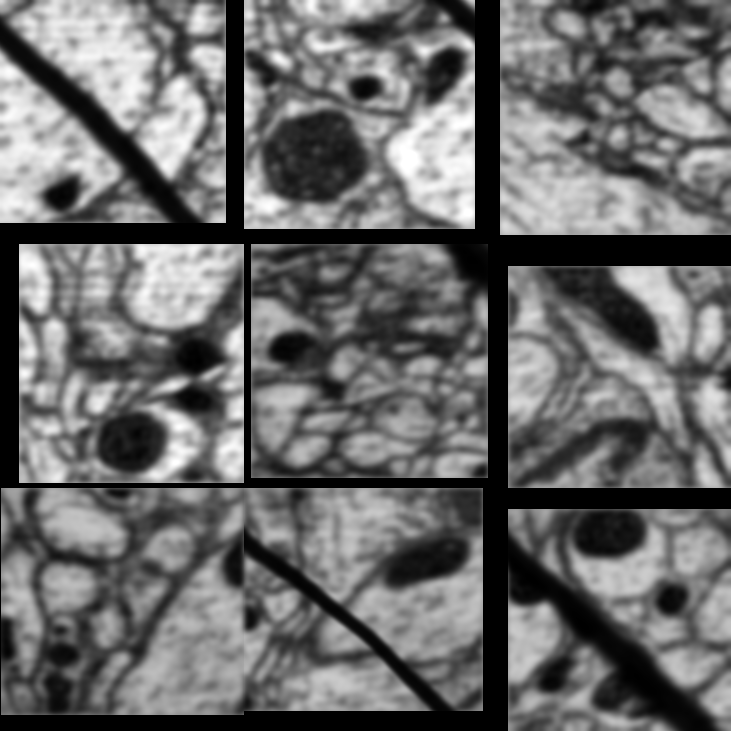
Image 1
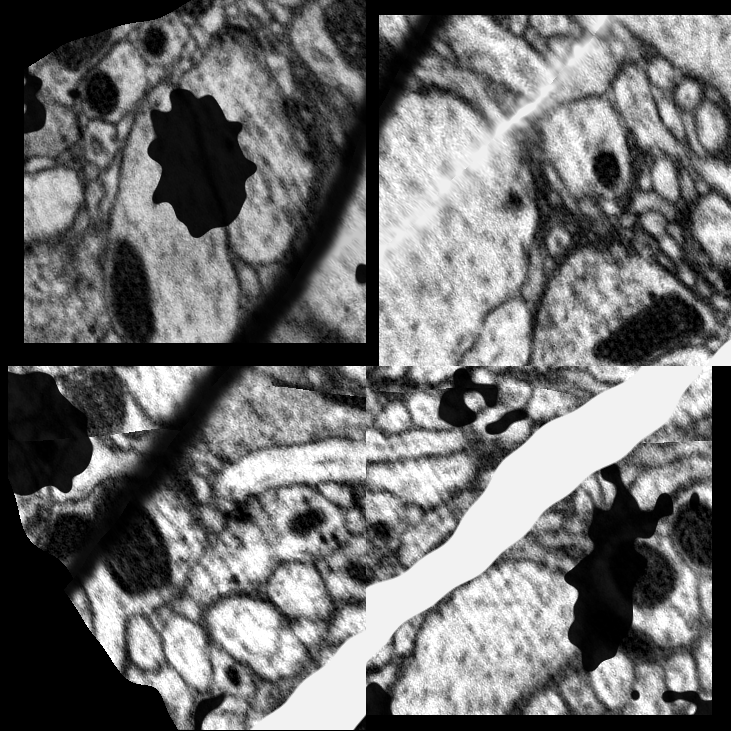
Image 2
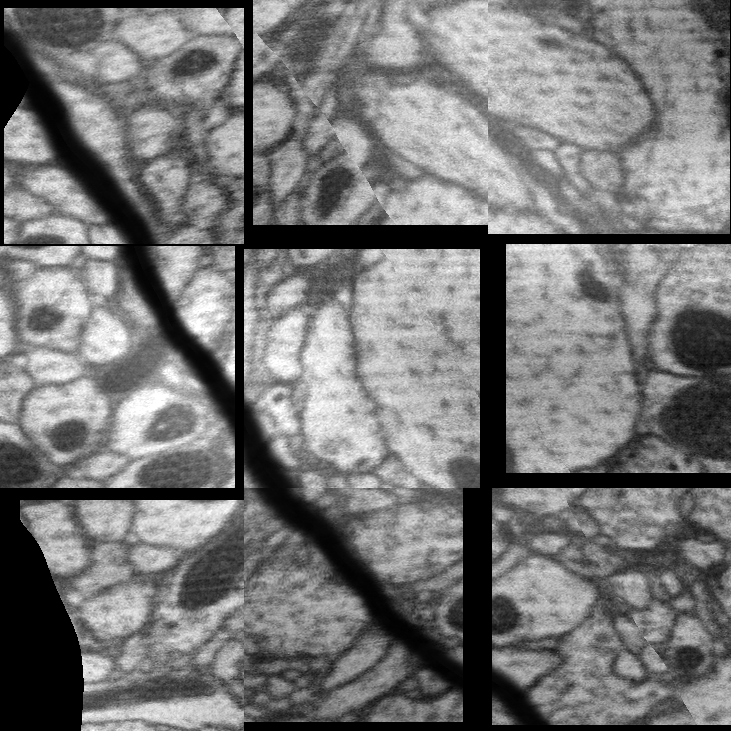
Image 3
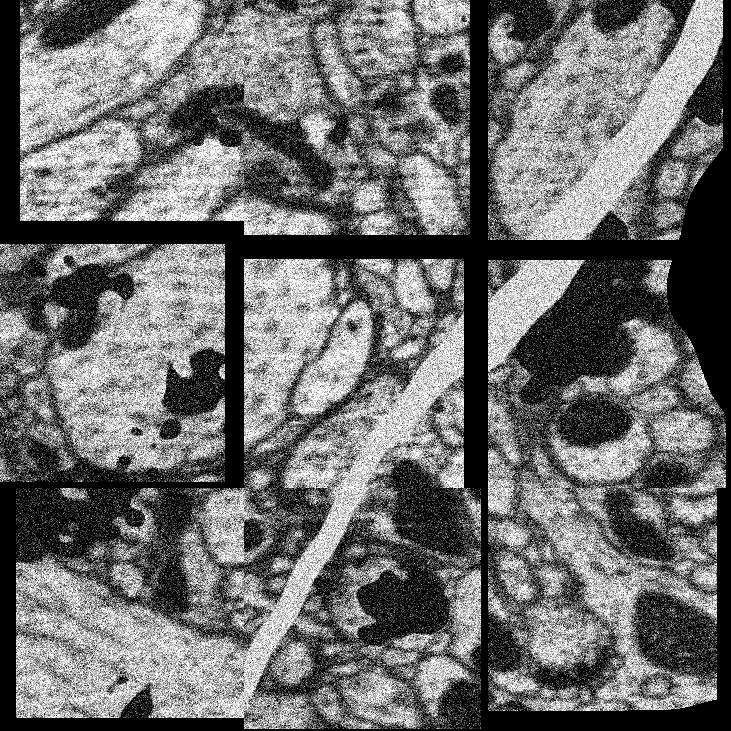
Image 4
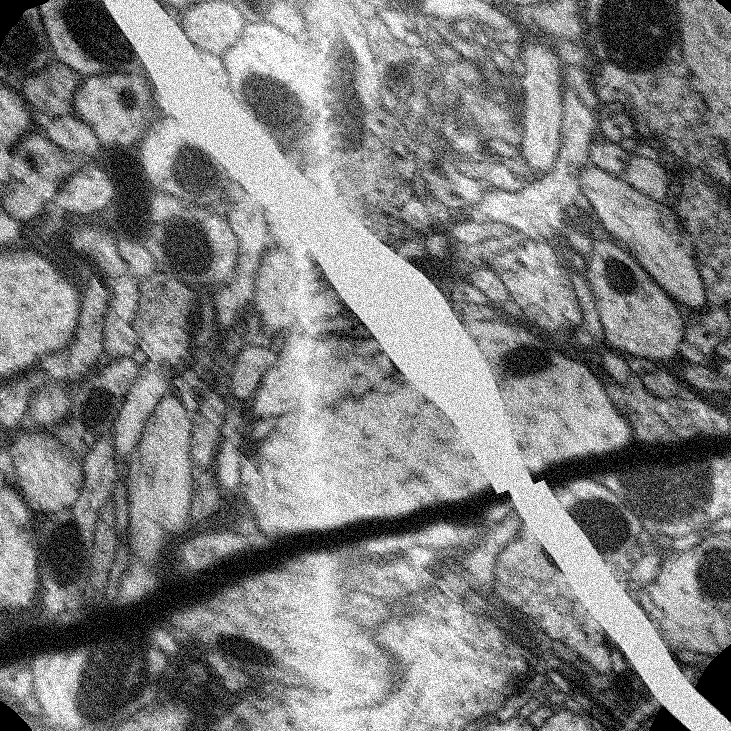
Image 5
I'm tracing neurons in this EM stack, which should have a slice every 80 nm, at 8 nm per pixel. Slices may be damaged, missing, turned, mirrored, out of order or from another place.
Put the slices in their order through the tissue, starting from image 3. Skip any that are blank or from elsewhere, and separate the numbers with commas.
3, 5, 1, 2, 4

